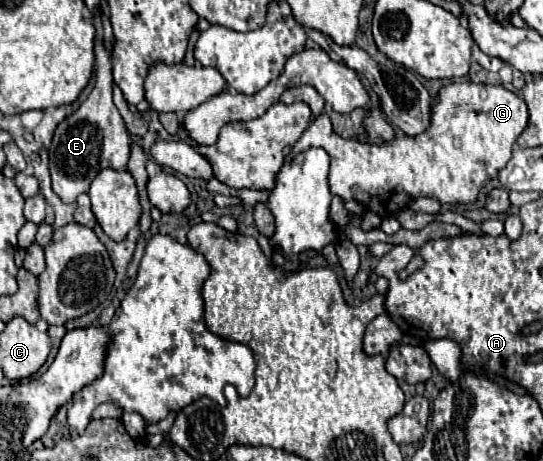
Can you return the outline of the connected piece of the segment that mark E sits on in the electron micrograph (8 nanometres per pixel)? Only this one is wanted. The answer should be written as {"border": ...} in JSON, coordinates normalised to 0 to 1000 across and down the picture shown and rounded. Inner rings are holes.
{"border":[[[179,85],[175,93],[175,128],[179,128],[179,180],[171,197],[164,202],[160,219],[112,271],[101,280],[98,310],[90,319],[90,367],[94,367],[94,401],[105,427],[120,440],[138,440],[149,419],[164,414],[168,393],[179,384],[182,371],[193,362],[204,367],[227,367],[238,349],[238,289],[230,275],[227,254],[219,249],[204,184],[204,119],[190,102],[190,85]]]}

